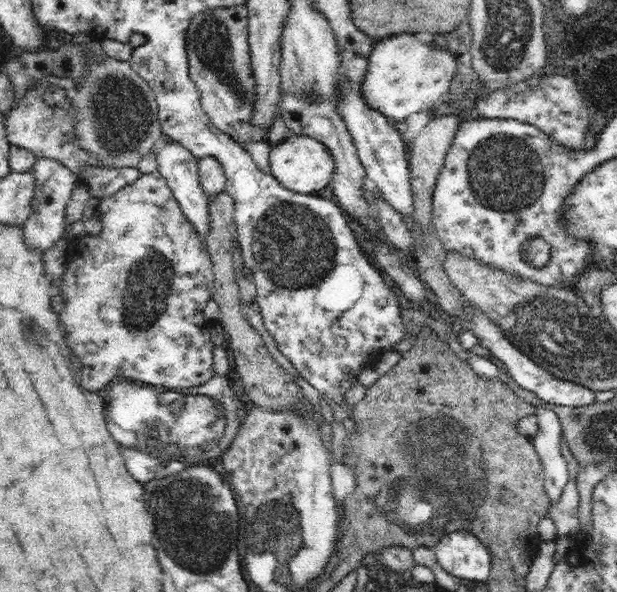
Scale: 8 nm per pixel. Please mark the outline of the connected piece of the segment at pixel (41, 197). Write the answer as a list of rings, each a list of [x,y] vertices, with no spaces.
[[[49,157],[36,158],[32,167],[33,177],[36,182],[35,194],[32,197],[32,213],[22,225],[23,241],[25,247],[31,252],[43,253],[49,249],[55,241],[64,236],[65,207],[71,199],[71,193],[78,182],[78,177],[67,169],[61,162],[53,161]]]

